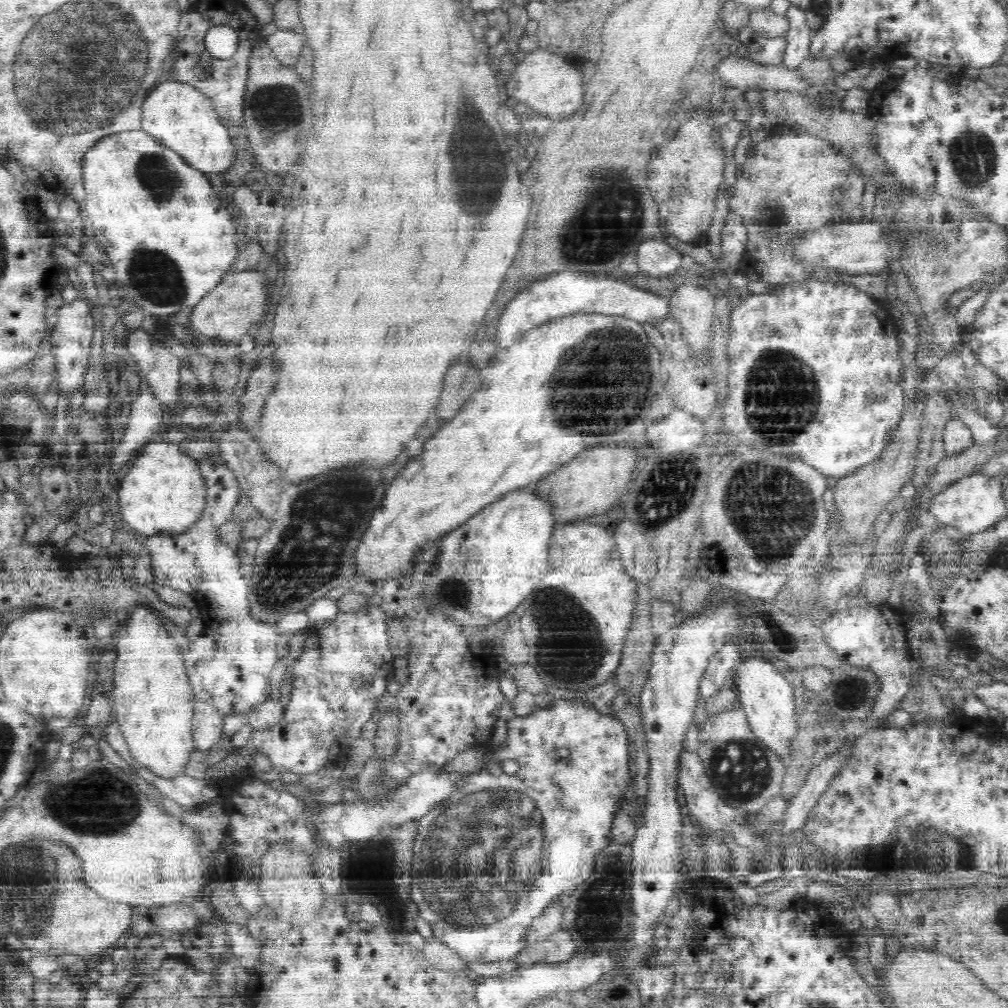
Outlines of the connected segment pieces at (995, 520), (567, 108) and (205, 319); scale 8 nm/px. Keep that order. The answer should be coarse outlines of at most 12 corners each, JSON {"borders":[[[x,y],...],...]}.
{"borders":[[[962,477],[933,496],[937,526],[963,536],[1007,518],[999,479]],[[527,52],[506,90],[552,120],[582,106],[584,76],[562,56]],[[230,271],[193,310],[204,336],[238,342],[266,310],[268,276]]]}

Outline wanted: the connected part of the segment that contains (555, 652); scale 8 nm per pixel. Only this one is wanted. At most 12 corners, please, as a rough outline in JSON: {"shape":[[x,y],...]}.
{"shape":[[556,528],[518,608],[546,688],[620,666],[640,608],[615,538]]}

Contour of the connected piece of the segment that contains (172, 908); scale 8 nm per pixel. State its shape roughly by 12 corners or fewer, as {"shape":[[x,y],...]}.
{"shape":[[190,902],[162,906],[152,920],[166,934],[201,923]]}

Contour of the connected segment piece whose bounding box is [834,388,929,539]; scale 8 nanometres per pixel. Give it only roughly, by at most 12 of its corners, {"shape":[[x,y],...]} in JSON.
{"shape":[[928,396],[882,452],[838,478],[842,529],[862,539],[913,477]]}

